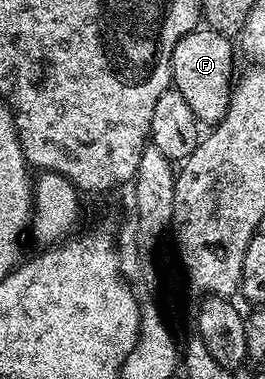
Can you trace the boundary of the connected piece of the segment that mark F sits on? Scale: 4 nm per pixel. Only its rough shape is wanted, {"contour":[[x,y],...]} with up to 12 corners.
{"contour":[[209,29],[172,53],[173,86],[213,125],[230,104],[234,47]]}

